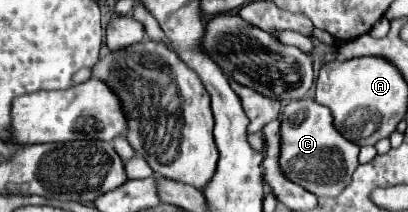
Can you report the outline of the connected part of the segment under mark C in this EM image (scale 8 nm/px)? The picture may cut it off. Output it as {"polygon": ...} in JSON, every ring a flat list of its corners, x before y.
{"polygon":[[293,100,283,108,281,124,281,168,289,180,307,188,315,196,339,196,351,182,351,174,357,168,359,146,345,140,333,124,331,110,319,106,315,100]]}

